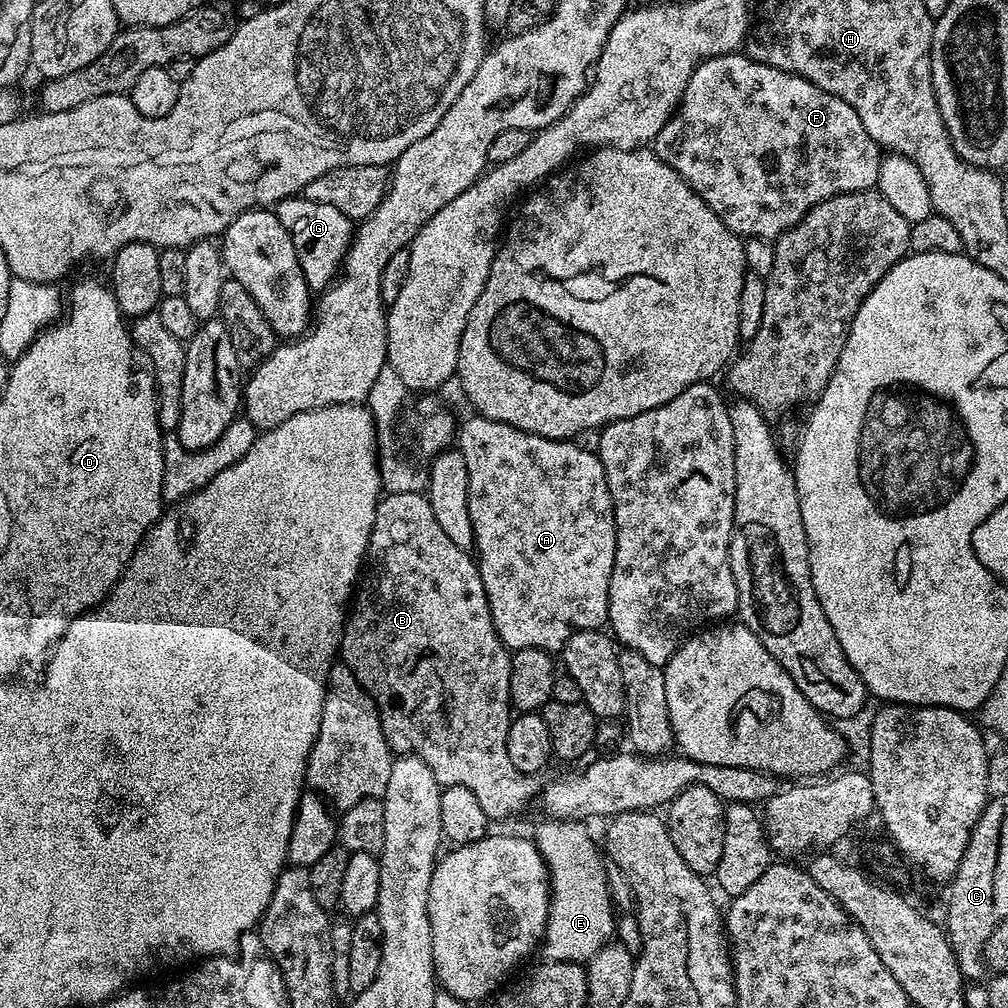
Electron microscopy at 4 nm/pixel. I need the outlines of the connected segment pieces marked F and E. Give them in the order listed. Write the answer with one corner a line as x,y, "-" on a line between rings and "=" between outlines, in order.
739,51
701,60
690,82
686,82
684,99
681,100
679,109
672,113
666,126
662,126
662,130
656,136
654,151
659,160
673,168
700,195
702,202
706,202
706,206
710,206
710,210
714,210
714,214
722,218
722,222
731,232
741,238
755,238
769,242
775,241
776,237
781,236
787,228
792,228
798,222
802,222
804,215
818,202
828,200
831,196
840,196
844,192
866,192
875,189
882,159
880,145
874,142
874,138
870,138
870,134
866,134
866,126
862,126
862,118
854,114
854,106
814,86
806,78
783,72
769,64
760,64
751,56
741,54
=
551,818
541,819
541,824
536,828
536,836
534,835
534,843
536,849
542,854
544,863
547,864
550,873
550,891
552,901
548,907
548,921
544,927
544,939
542,941
542,952
544,948
545,957
548,960
571,960
573,962
587,962
592,959
592,956
598,949
603,948
605,944
613,939
617,917
614,915
612,900
608,896
608,887
606,886
606,870
604,869
605,857
602,855
601,849
592,841
592,836
588,833
589,825
579,820
554,820

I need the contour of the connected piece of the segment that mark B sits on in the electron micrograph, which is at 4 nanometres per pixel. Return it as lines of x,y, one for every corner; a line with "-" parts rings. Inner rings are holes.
389,492
381,499
380,504
376,508
376,517
374,518
374,530
370,534
370,542
368,543
368,555
366,557
366,571
363,573
362,579
359,581
358,587
354,592
354,599
350,604
350,611
344,621
344,633
340,639
339,659
354,674
354,678
358,678
358,682
372,693
372,700
376,703
376,708
380,712
380,721
382,722
382,730
386,734
386,742
392,747
393,753
411,754
422,758
422,762
426,762
426,766
430,766
434,778
444,788
450,786
466,786
466,790
472,791
477,797
478,802
482,802
482,810
486,810
489,821
504,820
507,816
516,816
528,803
535,801
542,791
542,780
539,775
531,776
522,770
518,770
518,766
514,766
514,762
510,762
510,754
506,754
506,746
504,738
506,735
506,719
504,720
504,704
509,703
508,699
508,675
512,669
512,652
502,642
502,638
498,638
496,627
494,626
494,618
490,614
490,602
486,598
486,590
482,586
482,578
480,577
480,569
473,557
469,555
465,549
454,546
453,540
447,536
442,530
442,526
438,526
438,518
434,518
434,510
428,505
428,497
424,492

